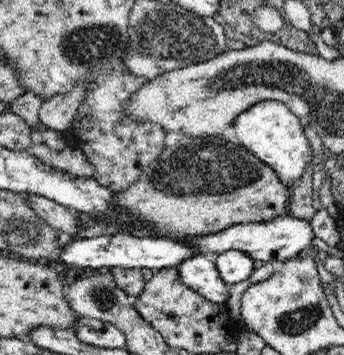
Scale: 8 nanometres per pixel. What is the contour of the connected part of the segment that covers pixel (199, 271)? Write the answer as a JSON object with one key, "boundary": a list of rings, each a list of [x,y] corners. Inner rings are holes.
{"boundary":[[[192,255],[173,267],[182,284],[204,296],[210,303],[222,304],[230,297],[226,284],[218,276],[214,258]]]}

